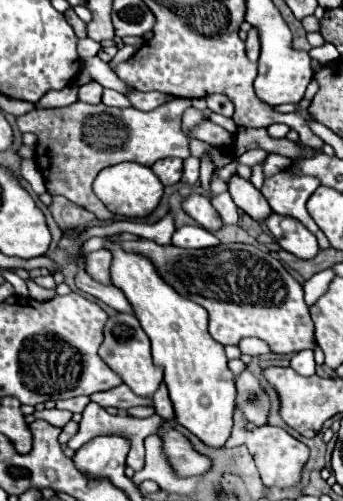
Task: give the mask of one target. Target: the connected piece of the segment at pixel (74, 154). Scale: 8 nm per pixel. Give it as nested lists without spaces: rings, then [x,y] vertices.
[[[206,98],[192,99],[172,99],[170,103],[154,109],[154,111],[138,111],[134,107],[130,109],[116,109],[116,107],[106,107],[102,103],[98,105],[90,105],[90,103],[82,103],[76,101],[68,107],[62,109],[32,109],[30,113],[22,115],[16,119],[20,133],[34,133],[38,137],[36,143],[36,163],[38,169],[42,171],[44,183],[46,183],[46,191],[50,195],[62,195],[68,201],[92,211],[98,219],[112,219],[114,215],[104,207],[104,204],[94,195],[92,191],[92,183],[96,179],[96,175],[100,173],[100,169],[116,165],[116,163],[124,163],[124,161],[134,161],[146,167],[152,167],[154,161],[166,159],[166,157],[178,157],[178,159],[186,159],[190,157],[190,149],[188,149],[188,137],[186,133],[180,129],[180,113],[184,109],[191,106],[204,110],[207,108]]]

